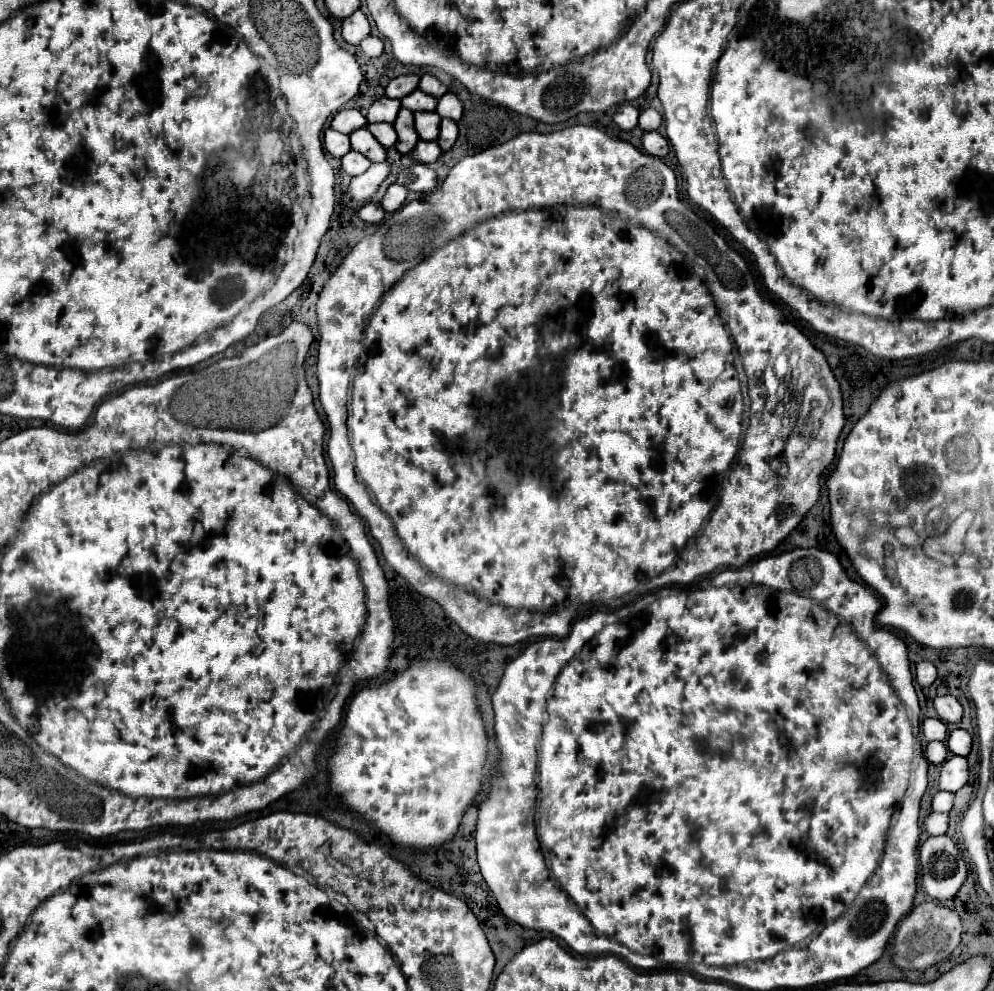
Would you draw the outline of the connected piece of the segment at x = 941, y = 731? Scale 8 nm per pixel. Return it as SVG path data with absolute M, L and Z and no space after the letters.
M926 718L922 722L922 732L924 732L924 736L926 736L928 742L932 742L932 740L946 742L946 736L948 736L946 724L942 720L938 720L938 718Z

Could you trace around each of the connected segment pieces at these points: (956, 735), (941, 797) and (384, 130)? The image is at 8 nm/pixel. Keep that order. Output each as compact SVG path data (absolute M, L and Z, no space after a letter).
M954 730L948 736L948 750L958 756L968 756L972 748L972 736L966 730Z
M936 792L936 796L932 798L932 810L936 810L936 812L950 812L952 810L952 802L954 802L954 794L950 794L950 792Z
M368 124L368 130L372 132L372 136L384 146L384 148L392 148L398 140L396 130L392 124Z

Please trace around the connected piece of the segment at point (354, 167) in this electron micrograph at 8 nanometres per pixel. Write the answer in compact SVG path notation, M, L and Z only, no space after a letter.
M350 150L350 152L342 158L342 168L344 168L344 172L350 174L350 176L356 176L356 174L366 172L366 170L370 168L370 164L372 164L372 162L370 162L366 156L362 156L360 152L356 152L356 150Z

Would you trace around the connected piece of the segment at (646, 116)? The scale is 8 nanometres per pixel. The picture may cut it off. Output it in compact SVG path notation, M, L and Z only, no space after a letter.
M646 108L646 110L642 110L642 112L640 112L638 126L640 126L644 132L658 130L658 128L660 128L660 122L662 122L662 116L660 116L654 108Z

